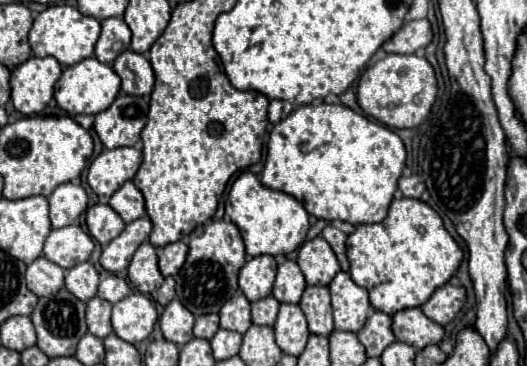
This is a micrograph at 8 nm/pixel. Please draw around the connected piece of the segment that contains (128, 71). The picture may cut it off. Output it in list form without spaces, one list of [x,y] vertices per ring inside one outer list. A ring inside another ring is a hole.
[[[126,49],[116,57],[112,67],[122,79],[122,91],[126,91],[128,95],[150,95],[152,93],[154,71],[152,71],[150,61],[144,55],[132,49]]]

